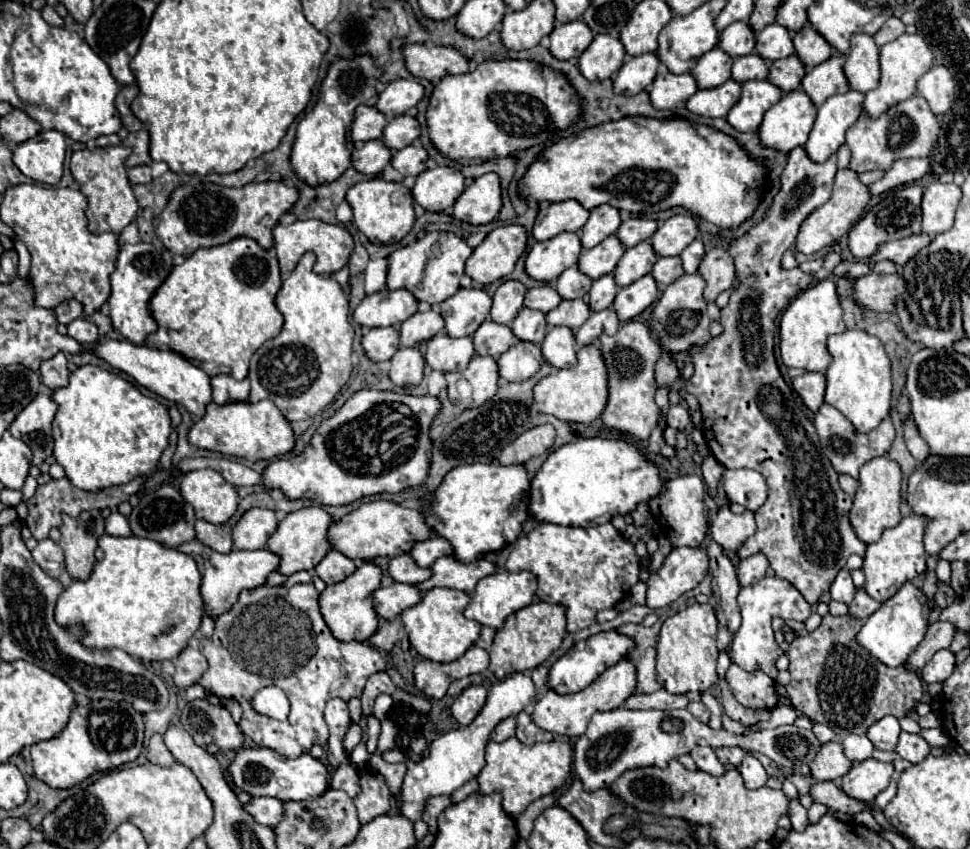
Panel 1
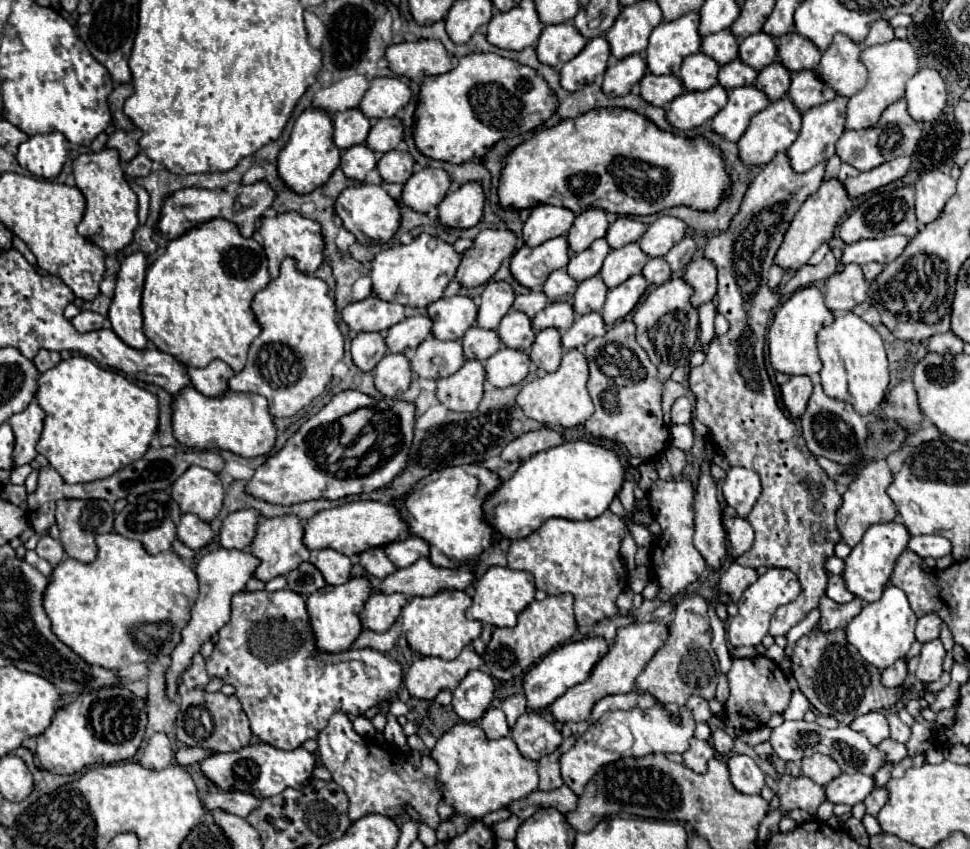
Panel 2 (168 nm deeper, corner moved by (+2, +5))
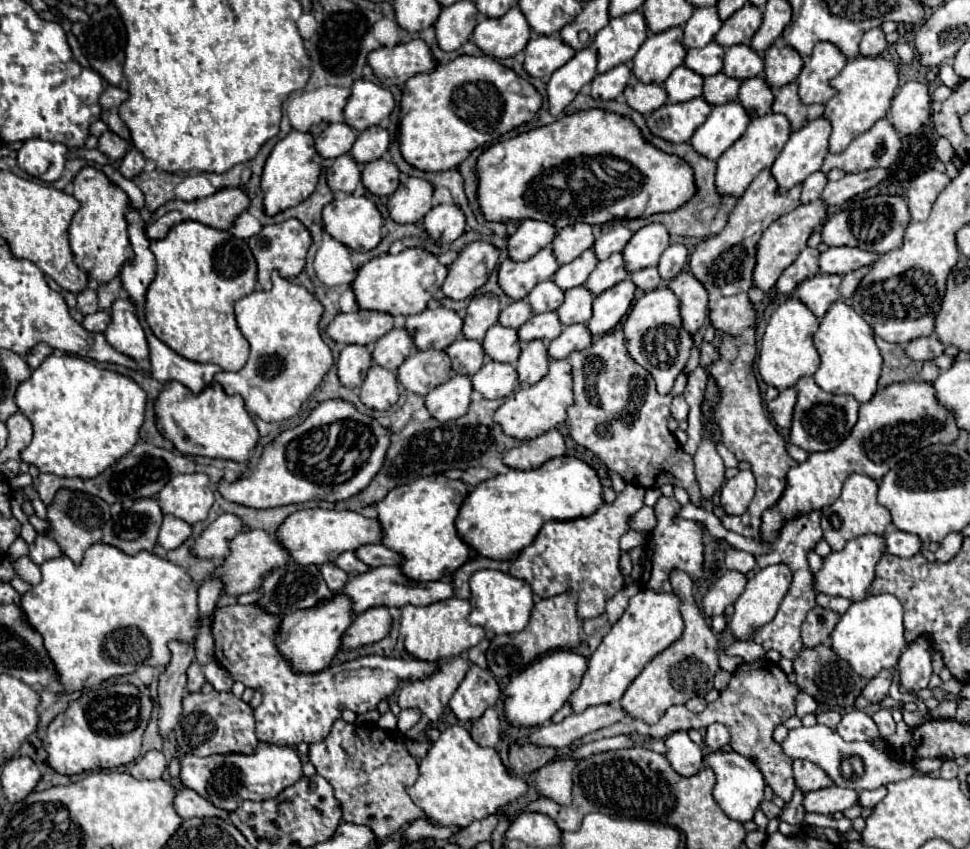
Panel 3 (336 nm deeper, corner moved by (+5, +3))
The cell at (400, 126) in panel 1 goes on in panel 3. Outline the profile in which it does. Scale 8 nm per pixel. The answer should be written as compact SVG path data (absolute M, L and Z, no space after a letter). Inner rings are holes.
M382 126L366 128L358 140L354 142L350 154L356 162L372 162L378 160L390 146L390 134Z

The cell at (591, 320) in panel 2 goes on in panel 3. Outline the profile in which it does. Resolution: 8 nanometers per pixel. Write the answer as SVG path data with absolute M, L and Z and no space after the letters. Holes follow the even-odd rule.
M586 324L564 326L562 334L550 342L548 356L552 360L562 360L568 358L574 350L584 350L590 344L592 344L592 334Z

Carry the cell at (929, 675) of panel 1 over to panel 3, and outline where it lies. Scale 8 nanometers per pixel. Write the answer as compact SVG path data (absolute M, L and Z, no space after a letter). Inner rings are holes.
M916 638L900 656L898 670L900 670L900 684L912 692L926 688L934 668L932 668L932 646L928 638Z

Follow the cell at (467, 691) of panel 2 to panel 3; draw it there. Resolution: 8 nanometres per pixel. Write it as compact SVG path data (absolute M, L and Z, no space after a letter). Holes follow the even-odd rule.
M472 664L466 678L450 698L450 708L458 720L478 720L486 708L500 698L500 686L488 670Z

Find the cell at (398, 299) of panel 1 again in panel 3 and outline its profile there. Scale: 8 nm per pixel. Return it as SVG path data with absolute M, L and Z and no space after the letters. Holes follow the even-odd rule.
M374 310L340 312L328 326L328 336L344 344L370 344L394 328L394 316Z

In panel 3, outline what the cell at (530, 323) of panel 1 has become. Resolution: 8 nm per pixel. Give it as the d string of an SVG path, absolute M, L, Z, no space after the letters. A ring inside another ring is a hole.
M502 324L490 326L490 330L486 332L486 338L482 340L482 346L484 346L486 354L496 362L516 364L516 360L520 358L520 352L522 352L518 330L502 326Z

